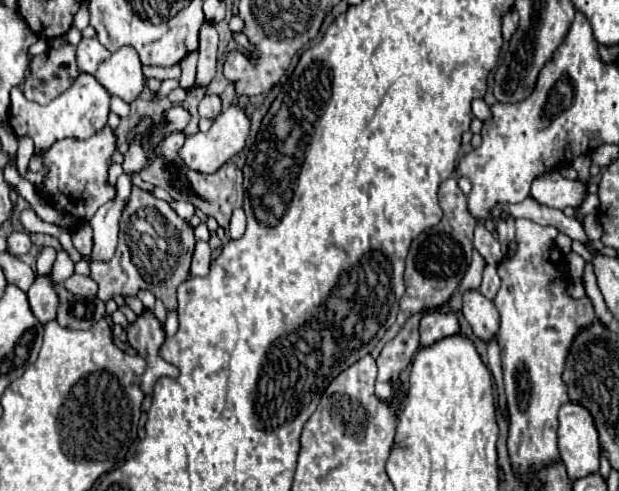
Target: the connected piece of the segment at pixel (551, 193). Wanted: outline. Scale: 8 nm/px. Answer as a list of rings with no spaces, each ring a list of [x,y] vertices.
[[[558,171],[544,173],[534,179],[530,187],[530,197],[546,207],[564,209],[564,207],[578,207],[584,201],[586,187],[576,179],[564,179]]]

